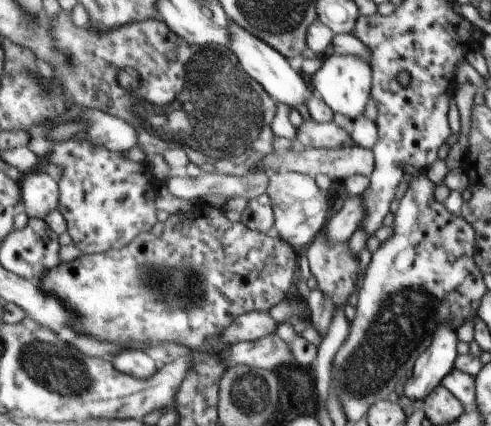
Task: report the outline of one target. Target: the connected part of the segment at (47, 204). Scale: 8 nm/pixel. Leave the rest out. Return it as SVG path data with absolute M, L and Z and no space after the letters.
M35 169L26 174L20 184L24 211L30 218L47 217L51 211L58 209L60 202L60 185L49 173Z

